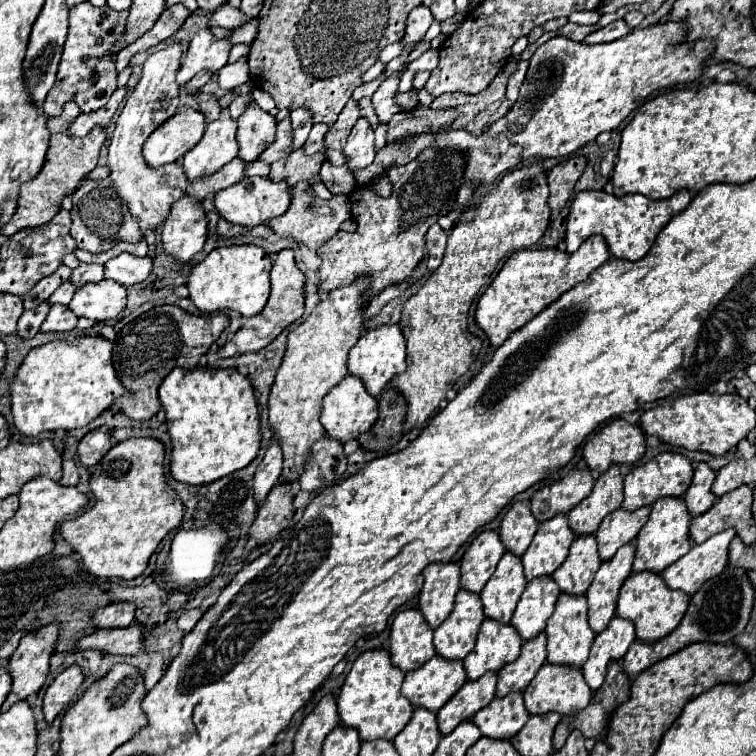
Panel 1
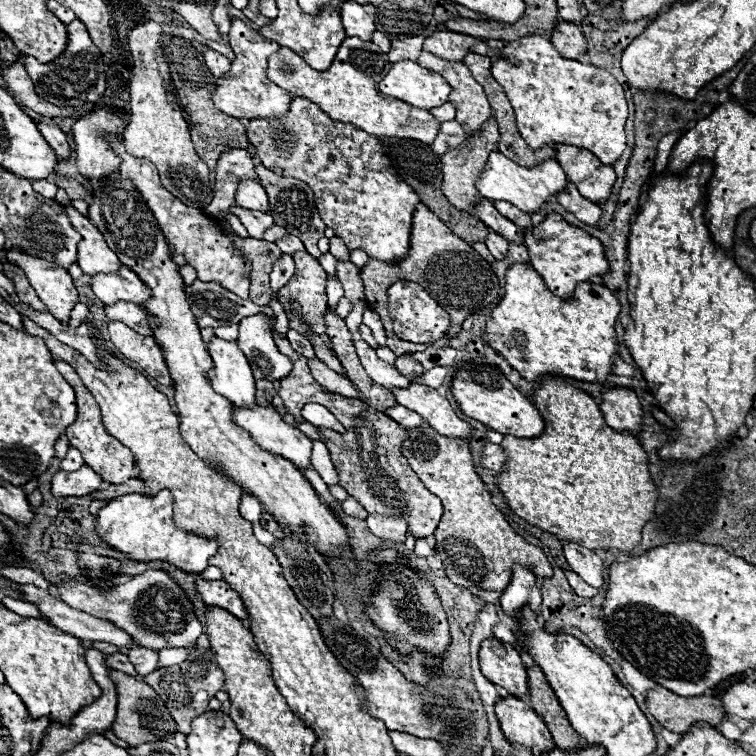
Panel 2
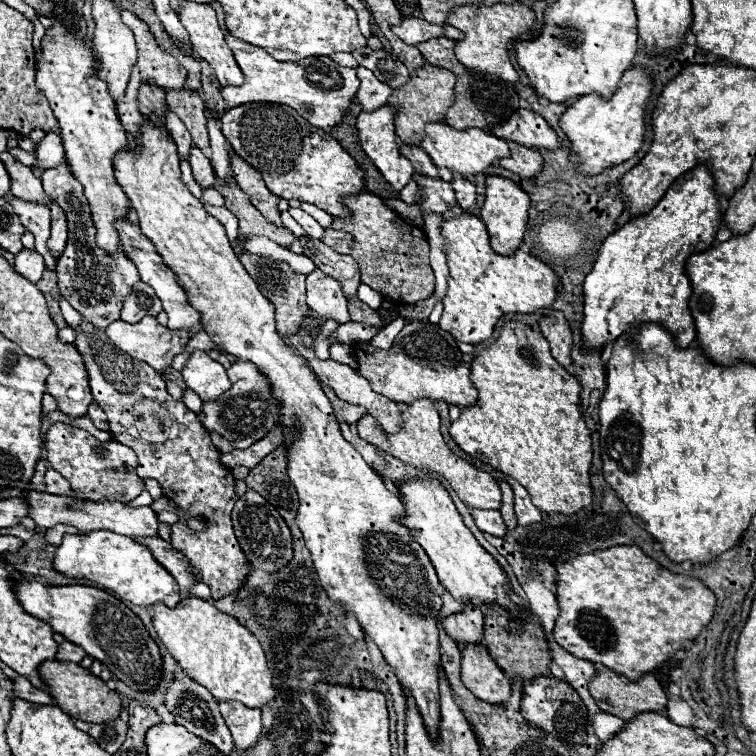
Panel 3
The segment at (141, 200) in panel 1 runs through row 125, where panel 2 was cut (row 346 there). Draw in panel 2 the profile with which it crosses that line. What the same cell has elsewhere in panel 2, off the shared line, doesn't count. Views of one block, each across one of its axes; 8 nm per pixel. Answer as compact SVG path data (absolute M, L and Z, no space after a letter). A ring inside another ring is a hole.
M112 320L108 324L108 332L110 332L112 344L126 358L138 362L140 368L148 376L156 378L164 386L172 384L172 378L170 378L170 372L168 372L168 366L166 366L166 360L164 360L164 354L162 354L162 348L160 348L160 344L152 336L142 336L136 330L132 330L132 328L124 326L122 322L116 322L116 320Z

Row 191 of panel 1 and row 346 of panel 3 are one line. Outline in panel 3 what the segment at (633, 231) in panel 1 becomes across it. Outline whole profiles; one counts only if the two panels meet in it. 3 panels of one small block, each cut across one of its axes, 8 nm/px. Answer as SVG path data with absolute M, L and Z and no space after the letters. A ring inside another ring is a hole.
M700 164L682 174L652 210L628 220L622 228L608 234L598 250L594 268L584 280L584 346L604 348L608 342L620 338L626 330L630 330L632 324L638 322L660 322L662 326L668 326L672 334L676 334L676 342L680 346L688 346L696 338L696 326L688 308L692 286L686 276L686 260L692 254L704 252L714 244L720 222L720 196L714 190L712 172L706 164Z

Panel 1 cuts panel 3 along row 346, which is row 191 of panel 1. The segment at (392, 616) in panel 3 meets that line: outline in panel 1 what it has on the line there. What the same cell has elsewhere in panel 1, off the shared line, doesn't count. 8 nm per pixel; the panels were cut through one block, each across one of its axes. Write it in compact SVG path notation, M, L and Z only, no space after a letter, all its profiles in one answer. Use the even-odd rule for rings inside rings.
M260 176L244 178L238 184L216 192L216 208L222 214L222 218L226 218L232 224L240 224L240 226L268 224L272 218L288 210L290 200L292 200L292 190L288 184L272 182L270 178L260 178Z

